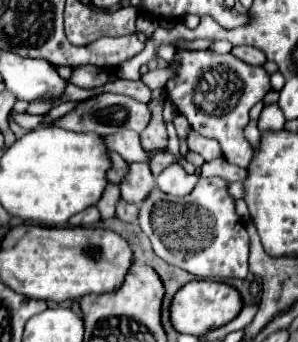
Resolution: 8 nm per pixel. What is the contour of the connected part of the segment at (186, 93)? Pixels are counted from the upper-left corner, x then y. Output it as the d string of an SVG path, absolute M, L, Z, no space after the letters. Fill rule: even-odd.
M176 51L174 61L180 61L178 75L168 83L168 99L176 105L190 127L200 135L216 139L228 163L246 167L252 159L252 145L244 139L242 129L248 123L248 111L254 103L262 101L270 89L268 73L262 67L248 67L230 53L214 55L210 51Z

